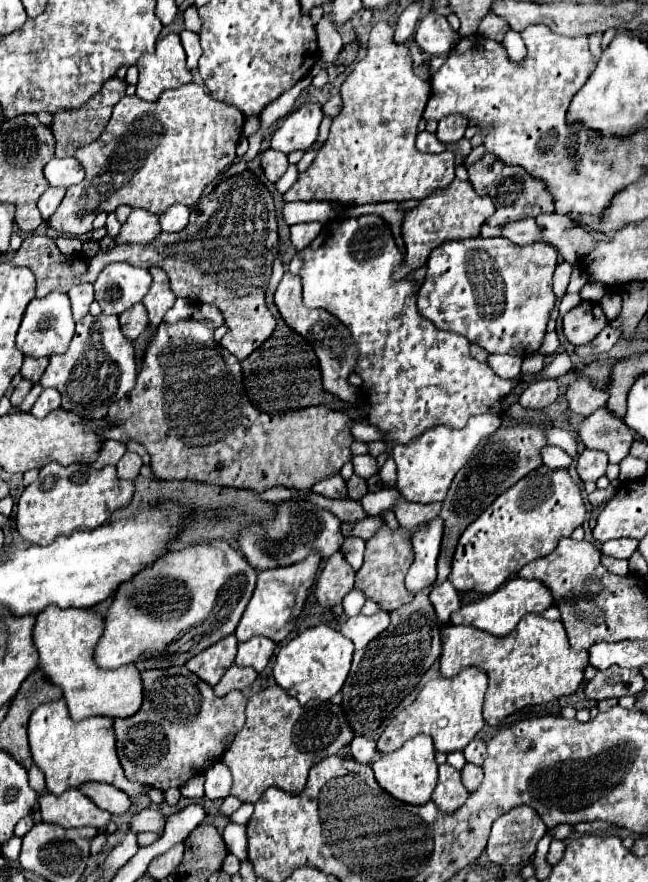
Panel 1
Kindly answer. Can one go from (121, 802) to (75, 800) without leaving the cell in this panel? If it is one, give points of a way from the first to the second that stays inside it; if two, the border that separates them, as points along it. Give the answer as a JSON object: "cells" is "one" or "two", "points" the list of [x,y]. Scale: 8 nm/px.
{"cells":"two","points":[[79,788],[99,809],[112,813],[114,818]]}

